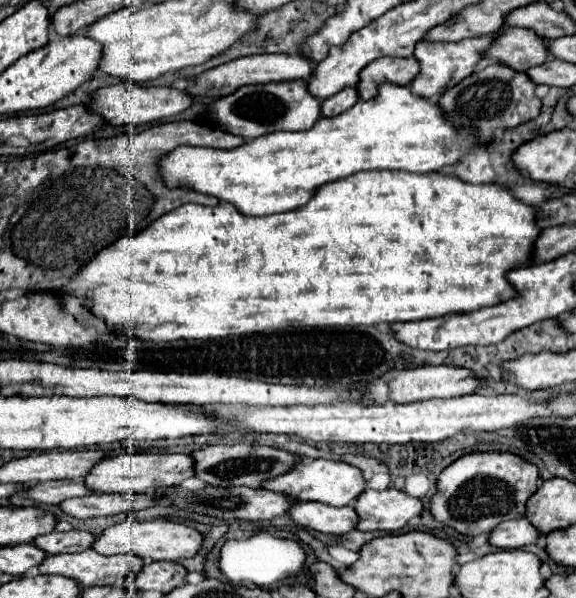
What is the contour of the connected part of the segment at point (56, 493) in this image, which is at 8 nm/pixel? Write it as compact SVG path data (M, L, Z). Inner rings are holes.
M45 481L25 491L27 497L35 499L37 503L47 503L47 505L59 505L65 499L85 497L91 493L93 489L89 489L83 481Z

